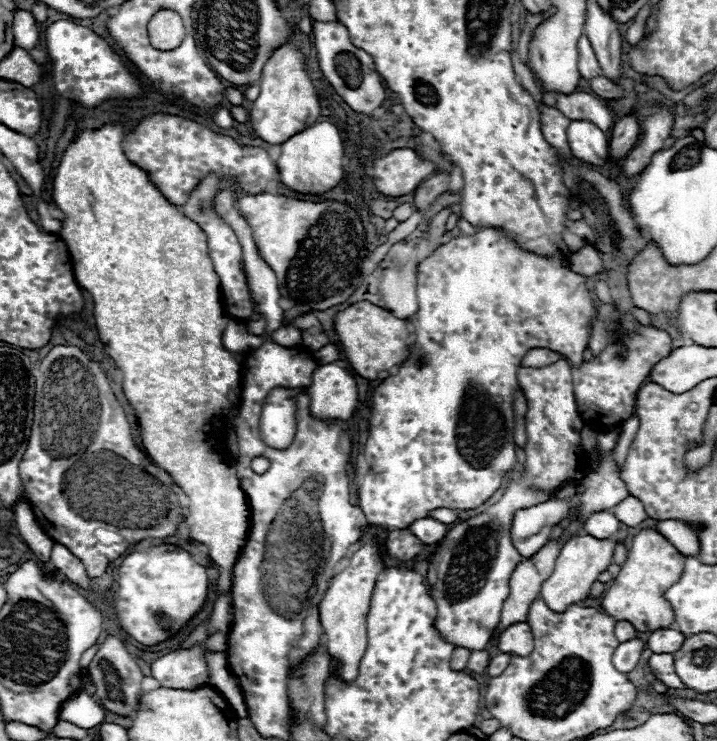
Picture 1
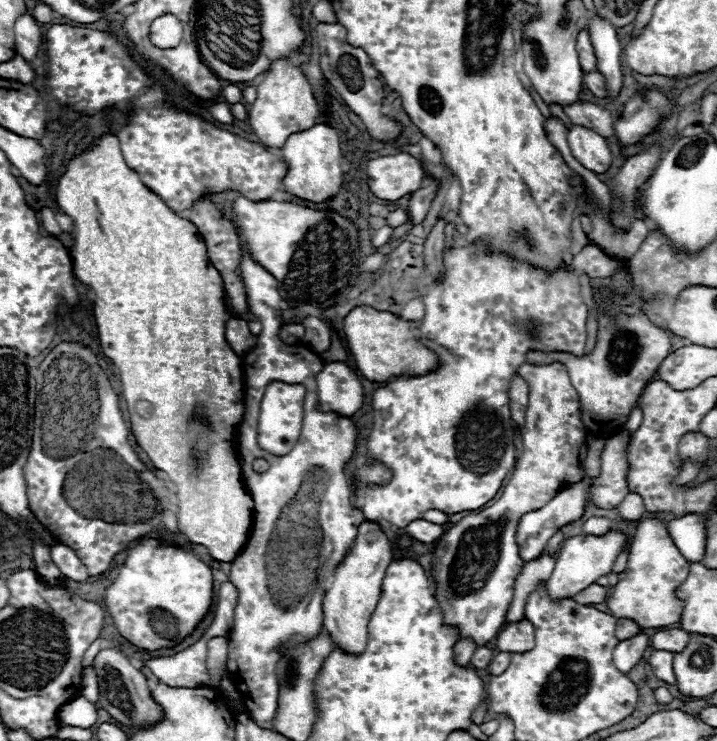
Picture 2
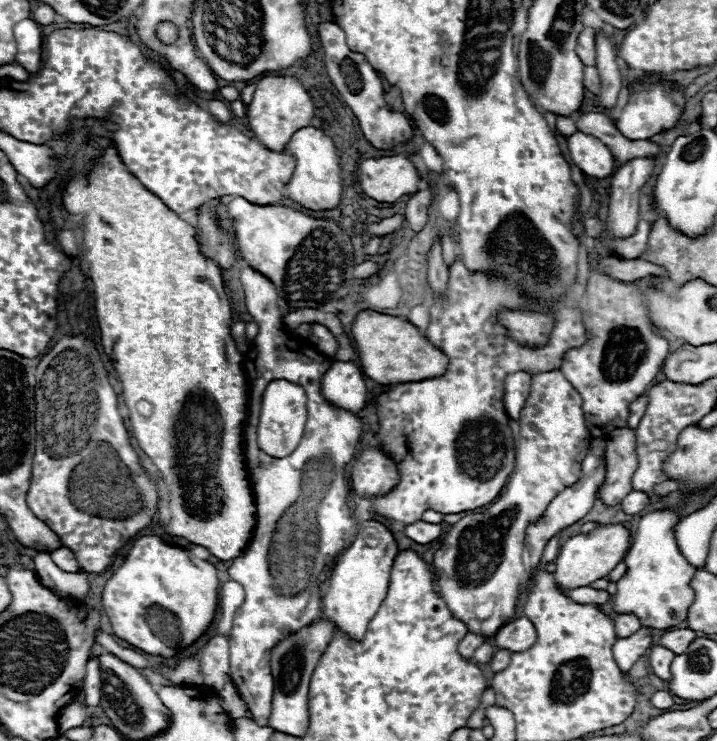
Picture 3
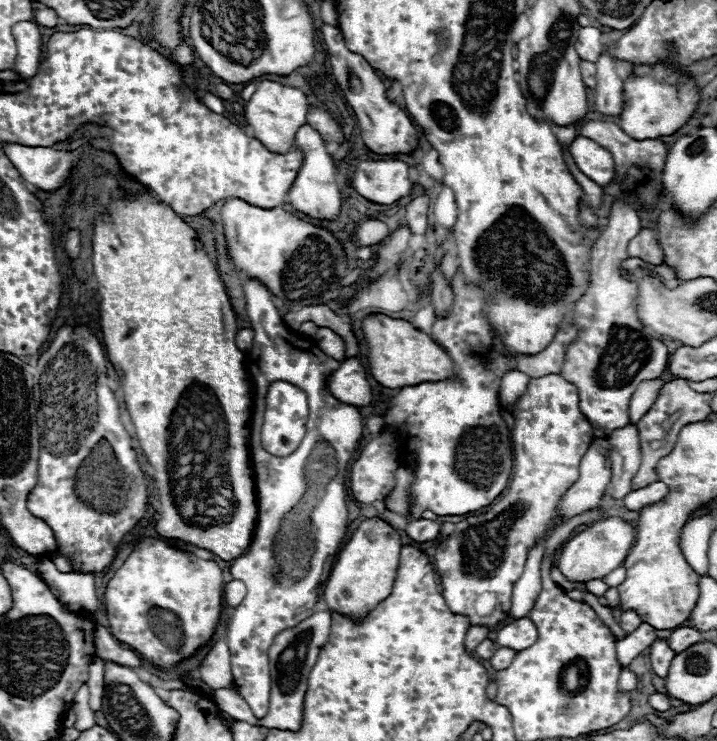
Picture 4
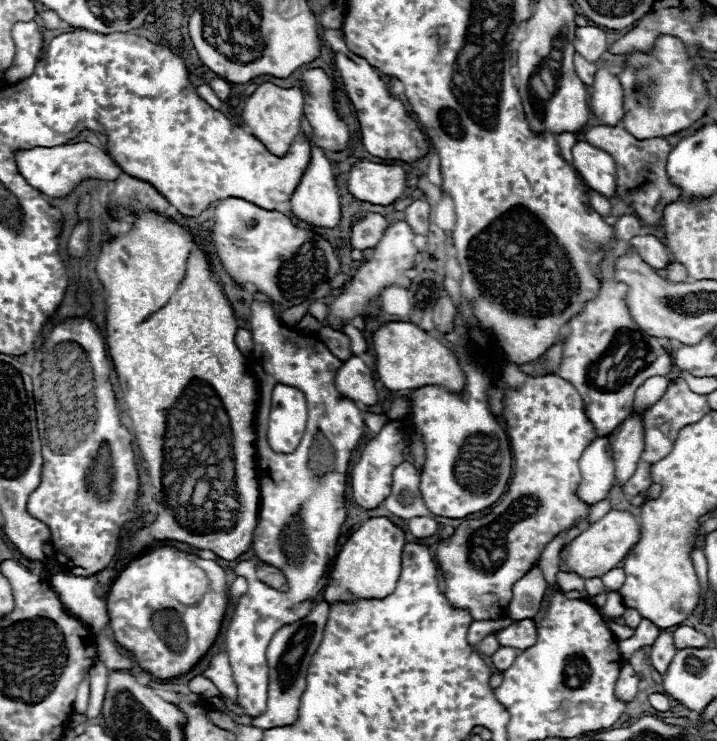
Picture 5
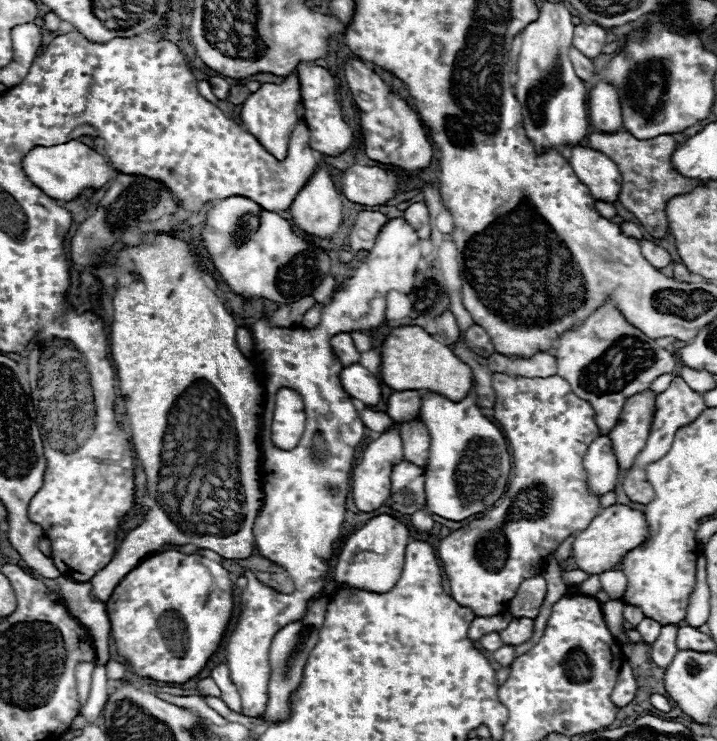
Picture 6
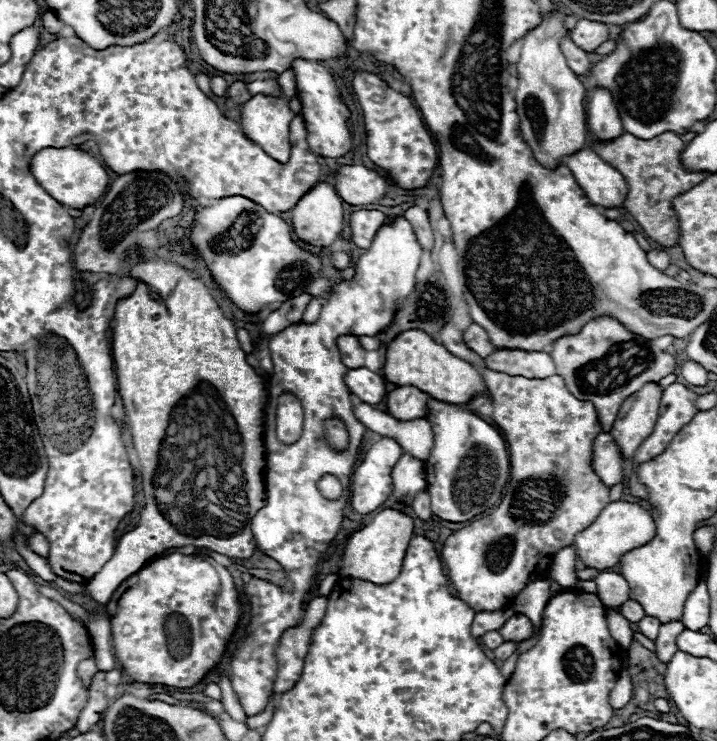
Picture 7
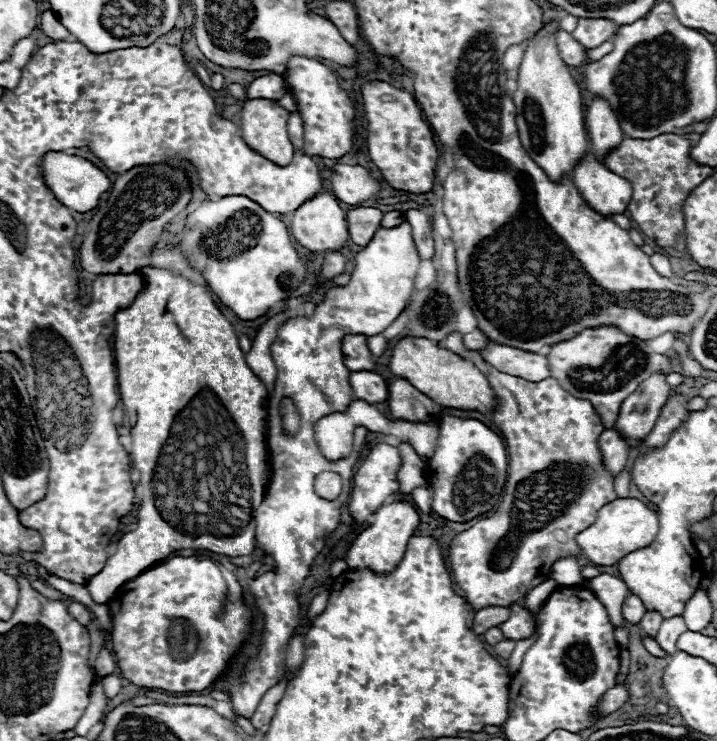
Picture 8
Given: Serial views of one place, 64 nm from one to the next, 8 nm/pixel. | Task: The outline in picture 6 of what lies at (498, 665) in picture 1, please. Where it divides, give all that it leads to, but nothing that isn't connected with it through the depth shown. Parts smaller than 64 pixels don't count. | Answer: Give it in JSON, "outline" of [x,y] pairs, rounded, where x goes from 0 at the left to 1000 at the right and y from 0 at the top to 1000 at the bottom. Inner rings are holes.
{"outline":[[[703,869],[703,872],[695,874],[686,885],[689,885],[689,891],[692,891],[697,899],[711,899],[711,896],[717,893],[717,888],[720,888],[720,880],[717,880],[717,872]]]}

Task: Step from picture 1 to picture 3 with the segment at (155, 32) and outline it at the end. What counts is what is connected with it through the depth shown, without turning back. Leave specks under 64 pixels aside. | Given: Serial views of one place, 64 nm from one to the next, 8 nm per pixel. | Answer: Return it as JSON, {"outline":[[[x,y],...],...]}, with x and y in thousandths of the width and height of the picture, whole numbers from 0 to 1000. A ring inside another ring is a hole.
{"outline":[[[223,30],[218,38],[218,51],[226,59],[243,59],[248,54],[248,38],[240,30]]]}

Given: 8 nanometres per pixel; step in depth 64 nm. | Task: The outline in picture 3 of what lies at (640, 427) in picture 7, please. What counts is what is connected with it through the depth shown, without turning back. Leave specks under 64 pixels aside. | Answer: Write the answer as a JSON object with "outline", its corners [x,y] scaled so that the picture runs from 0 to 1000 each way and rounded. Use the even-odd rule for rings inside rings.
{"outline":[[[859,578],[845,594],[845,648],[834,659],[831,672],[845,683],[859,683],[873,667],[881,664],[879,645],[890,629],[887,588],[879,578]]]}

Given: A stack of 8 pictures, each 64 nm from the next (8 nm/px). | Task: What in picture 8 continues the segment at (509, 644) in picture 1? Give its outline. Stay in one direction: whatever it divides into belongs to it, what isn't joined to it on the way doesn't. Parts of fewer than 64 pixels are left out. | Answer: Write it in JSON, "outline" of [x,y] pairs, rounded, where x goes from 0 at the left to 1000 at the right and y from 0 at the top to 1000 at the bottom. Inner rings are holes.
{"outline":[[[720,812],[711,818],[711,823],[714,823],[711,834],[697,842],[697,850],[703,853],[703,858],[709,864],[739,861],[742,853],[745,853],[745,834],[739,831],[739,826]]]}

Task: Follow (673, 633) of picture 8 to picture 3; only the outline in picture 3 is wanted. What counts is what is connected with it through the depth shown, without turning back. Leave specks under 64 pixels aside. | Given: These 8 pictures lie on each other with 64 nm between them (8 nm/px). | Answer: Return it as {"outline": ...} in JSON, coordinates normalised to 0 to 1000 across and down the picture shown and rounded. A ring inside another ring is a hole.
{"outline":[[[909,872],[909,877],[907,877],[907,899],[909,899],[909,907],[912,907],[918,915],[934,920],[934,918],[937,918],[934,896],[937,896],[940,885],[943,885],[943,883],[940,883],[937,877],[932,877],[932,874]]]}

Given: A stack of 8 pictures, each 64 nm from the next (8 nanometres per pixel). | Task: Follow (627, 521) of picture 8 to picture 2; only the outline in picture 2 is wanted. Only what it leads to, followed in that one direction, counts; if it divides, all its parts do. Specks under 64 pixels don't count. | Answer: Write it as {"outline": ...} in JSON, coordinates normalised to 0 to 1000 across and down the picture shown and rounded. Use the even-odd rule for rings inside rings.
{"outline":[[[854,715],[842,723],[812,723],[809,721],[809,723],[787,729],[784,737],[781,737],[778,753],[775,753],[775,767],[773,767],[770,777],[762,785],[764,804],[773,812],[781,812],[781,810],[801,807],[803,802],[809,802],[809,796],[817,796],[837,777],[854,772],[856,756],[865,748],[865,742],[870,742],[870,734],[873,734],[873,726],[862,715]]]}

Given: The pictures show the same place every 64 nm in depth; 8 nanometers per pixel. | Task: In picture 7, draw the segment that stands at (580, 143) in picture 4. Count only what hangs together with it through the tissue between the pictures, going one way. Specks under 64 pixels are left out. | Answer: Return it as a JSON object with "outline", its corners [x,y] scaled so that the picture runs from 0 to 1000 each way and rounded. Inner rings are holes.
{"outline":[[[812,200],[789,213],[803,246],[817,259],[826,275],[840,281],[865,281],[876,259],[873,243],[859,227],[842,219],[828,202]]]}

